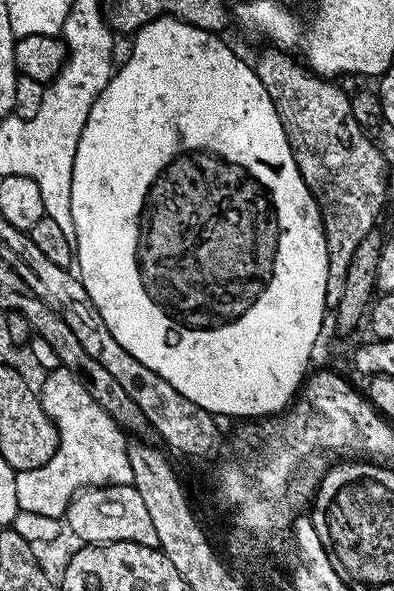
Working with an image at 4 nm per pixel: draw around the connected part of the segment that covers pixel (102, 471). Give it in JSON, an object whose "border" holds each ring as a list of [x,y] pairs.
{"border":[[[60,368],[50,371],[46,377],[43,387],[38,387],[37,393],[43,411],[55,425],[55,431],[59,433],[59,443],[53,456],[44,466],[16,473],[17,504],[24,515],[40,514],[43,518],[62,519],[68,506],[80,492],[88,488],[130,486],[134,483],[135,477],[129,464],[126,445],[91,446],[93,403],[89,392],[85,392],[77,376],[73,376],[65,368]]]}

